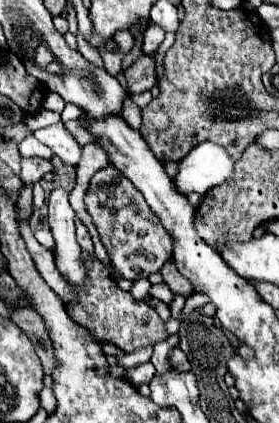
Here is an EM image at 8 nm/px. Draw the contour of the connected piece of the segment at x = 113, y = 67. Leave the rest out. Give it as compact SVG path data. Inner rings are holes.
M105 45L99 48L99 53L100 53L101 58L103 59L105 70L110 75L116 77L119 74L119 72L122 70L122 59L124 57L124 53L109 52L106 49Z

